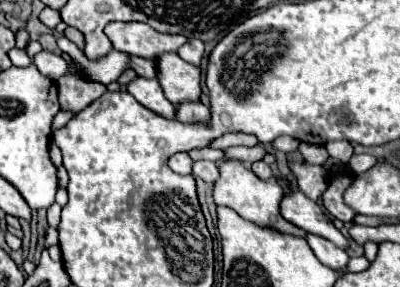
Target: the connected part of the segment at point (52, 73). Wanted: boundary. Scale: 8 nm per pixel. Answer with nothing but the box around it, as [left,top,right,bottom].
[33,51,79,81]

